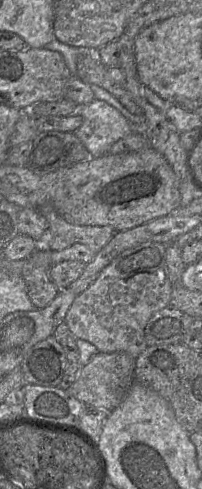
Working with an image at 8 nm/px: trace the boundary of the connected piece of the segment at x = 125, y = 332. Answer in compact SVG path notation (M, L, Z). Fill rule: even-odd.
M145 242L114 258L67 310L64 322L72 334L92 343L101 353L123 352L136 358L147 348L144 328L155 312L169 306L173 290L165 262L165 246Z

